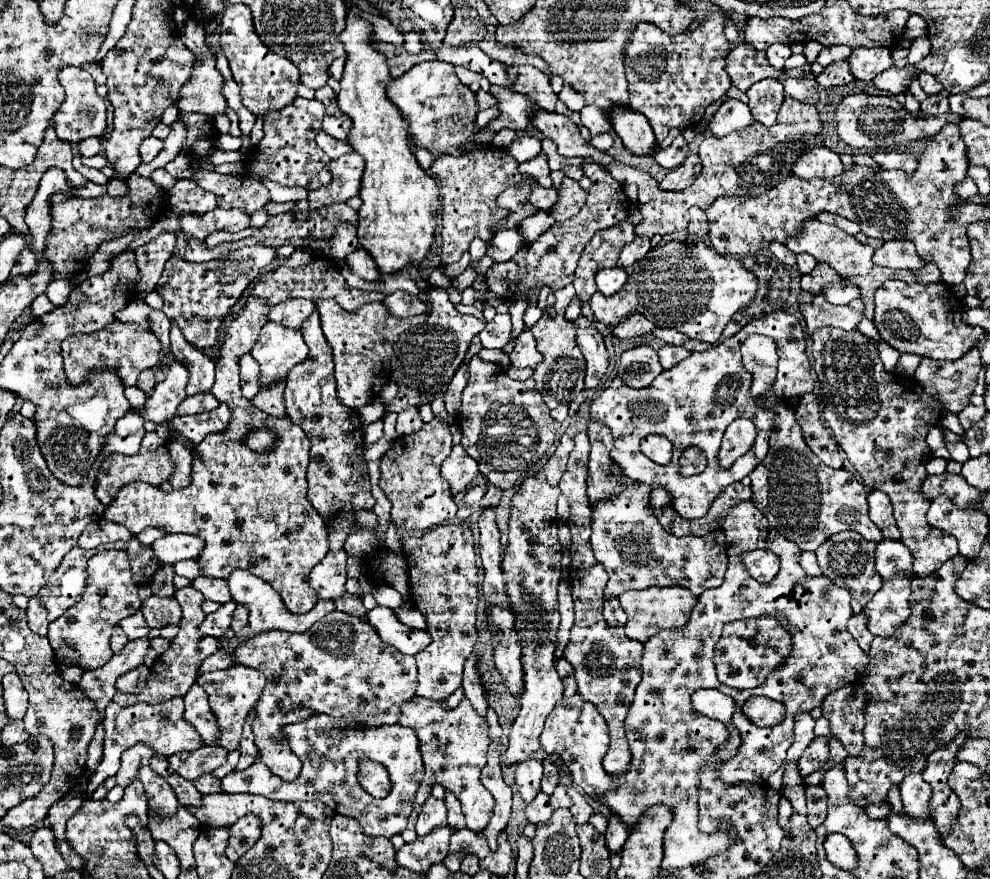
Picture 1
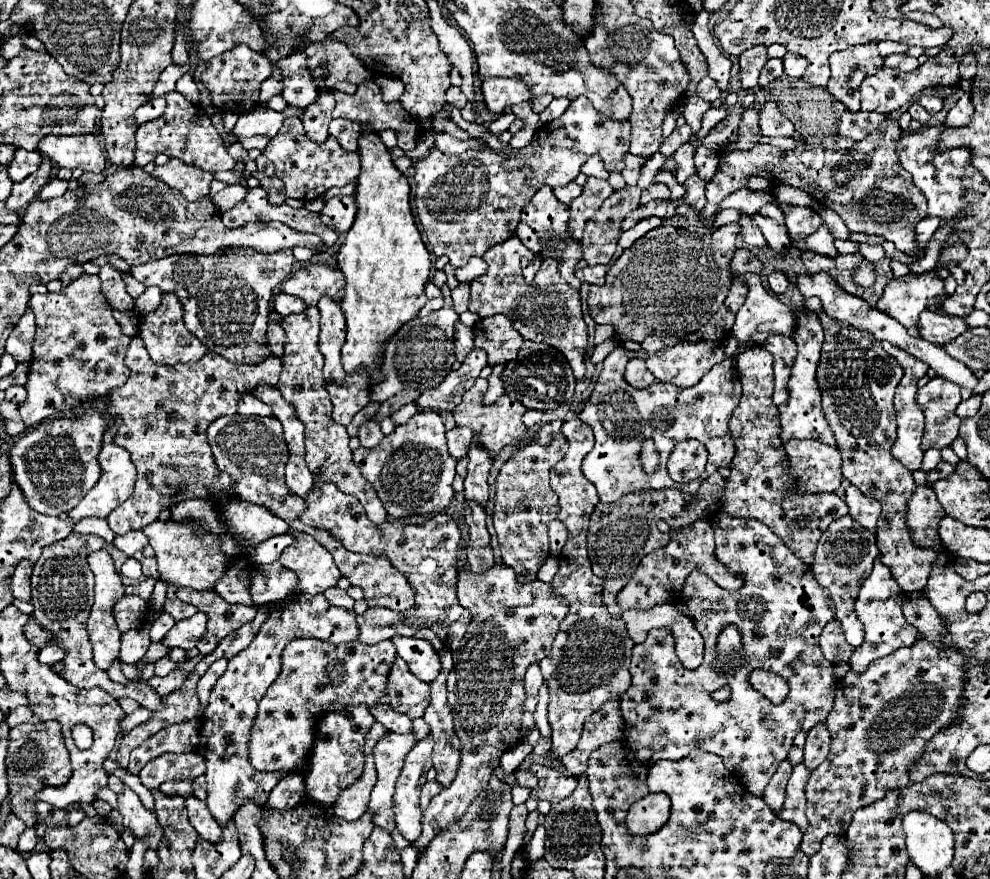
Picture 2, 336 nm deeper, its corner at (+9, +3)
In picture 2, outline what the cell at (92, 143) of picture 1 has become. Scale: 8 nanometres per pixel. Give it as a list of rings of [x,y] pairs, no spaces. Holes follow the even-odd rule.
[[[93,134],[85,136],[45,136],[39,150],[59,168],[83,168],[87,172],[105,170],[105,152]]]

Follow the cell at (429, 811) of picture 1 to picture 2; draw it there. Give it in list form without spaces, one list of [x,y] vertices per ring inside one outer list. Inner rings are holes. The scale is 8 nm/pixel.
[[[433,780],[433,782],[427,782],[427,784],[421,788],[421,802],[419,802],[421,810],[425,810],[425,808],[429,806],[431,798],[433,798],[437,792],[441,792],[441,786],[439,786],[435,780]]]

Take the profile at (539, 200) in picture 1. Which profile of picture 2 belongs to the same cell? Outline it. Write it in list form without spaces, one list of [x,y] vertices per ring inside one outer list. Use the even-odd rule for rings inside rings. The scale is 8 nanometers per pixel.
[[[485,148],[485,150],[467,150],[463,156],[447,156],[437,150],[431,150],[425,158],[421,158],[415,164],[415,182],[417,182],[415,210],[433,256],[445,254],[449,256],[449,262],[455,268],[461,268],[467,264],[471,256],[483,256],[487,248],[515,234],[519,214],[531,202],[537,190],[533,186],[527,186],[529,168],[517,168],[509,172],[503,168],[503,162],[505,162],[503,154]]]

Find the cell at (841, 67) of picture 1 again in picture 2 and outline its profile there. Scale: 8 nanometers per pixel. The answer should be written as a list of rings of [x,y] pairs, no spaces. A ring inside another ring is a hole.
[[[877,44],[853,46],[829,56],[831,80],[827,90],[841,100],[849,110],[859,110],[859,84],[865,76],[875,74],[883,66],[883,58],[877,52]]]

